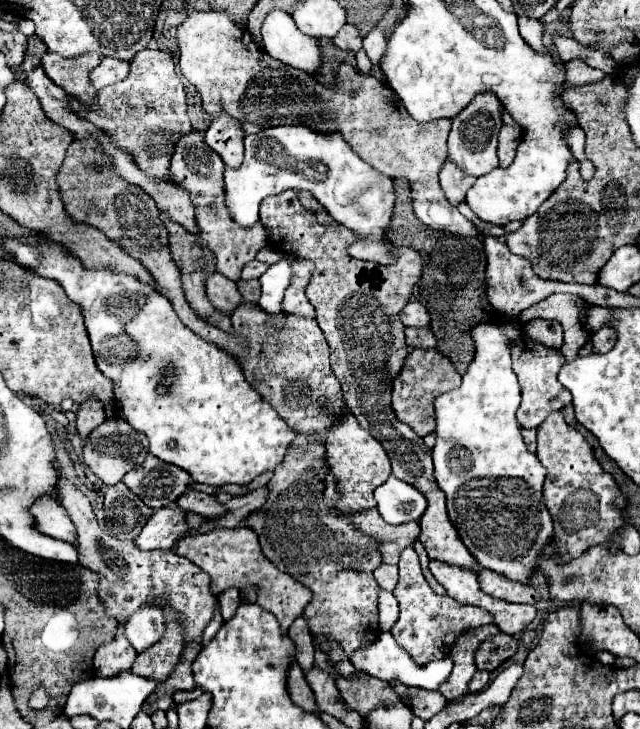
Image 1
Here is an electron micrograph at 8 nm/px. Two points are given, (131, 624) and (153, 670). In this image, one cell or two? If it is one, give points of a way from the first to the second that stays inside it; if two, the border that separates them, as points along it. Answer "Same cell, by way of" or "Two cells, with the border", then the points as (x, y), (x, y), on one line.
Two cells, with the border (139, 653), (142, 653), (143, 649), (150, 647), (162, 638), (165, 629), (162, 609)

